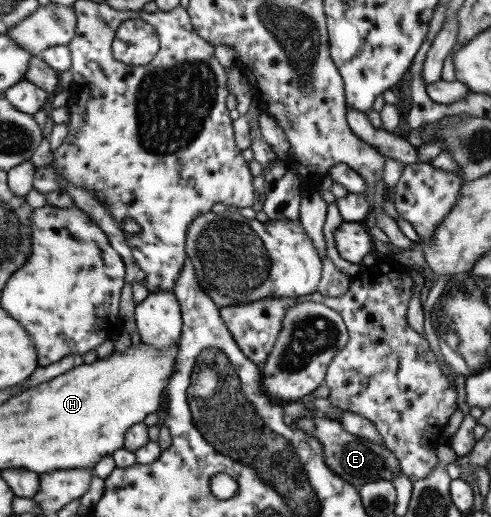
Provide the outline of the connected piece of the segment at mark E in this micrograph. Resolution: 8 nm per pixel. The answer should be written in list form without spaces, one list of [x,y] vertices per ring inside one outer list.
[[[323,415],[302,417],[296,420],[296,426],[320,441],[327,466],[356,488],[378,479],[386,479],[392,483],[393,476],[401,474],[398,461],[387,448],[345,431],[337,420],[331,420]]]

